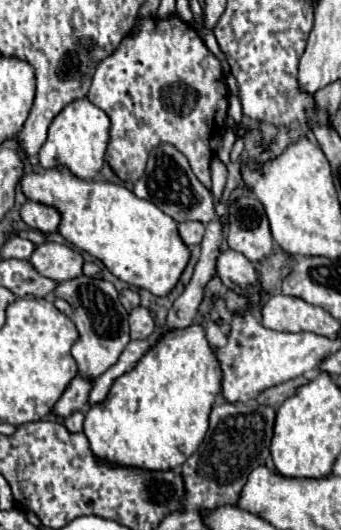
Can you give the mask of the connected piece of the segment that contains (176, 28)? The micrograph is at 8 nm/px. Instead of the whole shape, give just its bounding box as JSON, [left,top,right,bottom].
[88,16,228,188]

